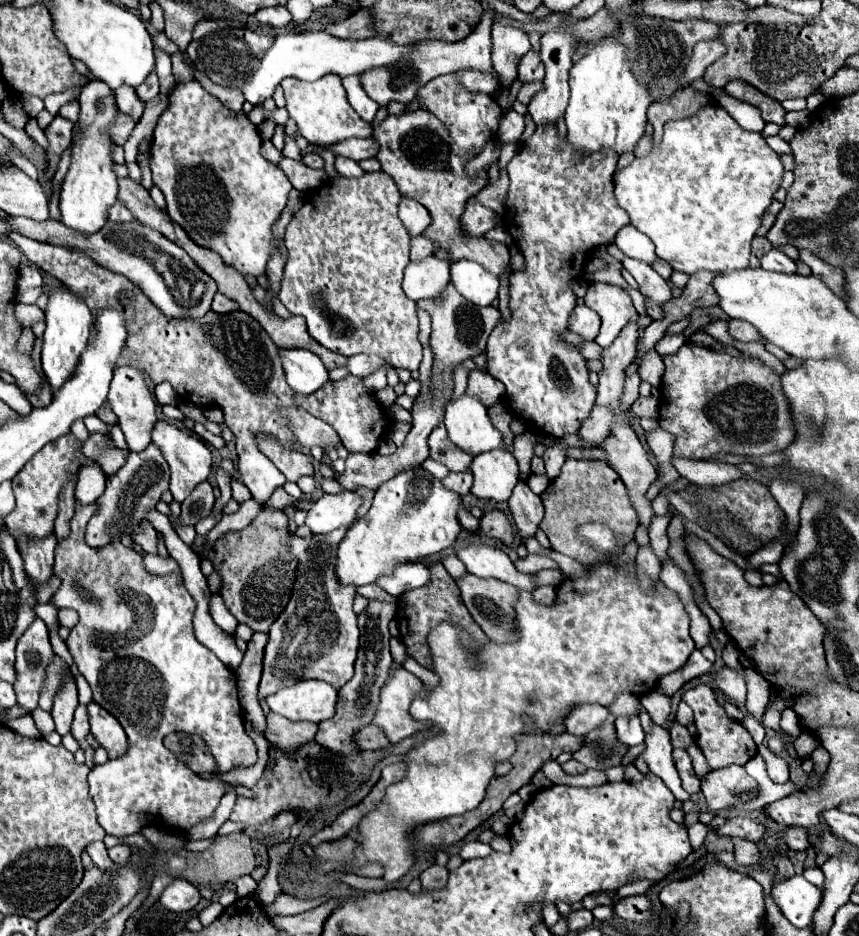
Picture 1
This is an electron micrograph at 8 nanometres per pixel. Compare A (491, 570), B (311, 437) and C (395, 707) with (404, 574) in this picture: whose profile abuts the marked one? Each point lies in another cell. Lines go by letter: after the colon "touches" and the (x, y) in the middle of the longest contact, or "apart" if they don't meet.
A: apart
B: apart
C: apart

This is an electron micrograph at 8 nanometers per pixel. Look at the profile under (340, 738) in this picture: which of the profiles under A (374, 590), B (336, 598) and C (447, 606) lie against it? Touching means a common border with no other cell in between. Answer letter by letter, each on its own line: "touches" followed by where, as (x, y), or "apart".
A: touches (382, 601)
B: touches (356, 655)
C: touches (395, 610)

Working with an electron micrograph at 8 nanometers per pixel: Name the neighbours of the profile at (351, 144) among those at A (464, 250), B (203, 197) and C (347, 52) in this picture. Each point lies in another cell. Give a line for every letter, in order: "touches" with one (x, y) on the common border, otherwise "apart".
A: touches (378, 145)
B: apart
C: apart

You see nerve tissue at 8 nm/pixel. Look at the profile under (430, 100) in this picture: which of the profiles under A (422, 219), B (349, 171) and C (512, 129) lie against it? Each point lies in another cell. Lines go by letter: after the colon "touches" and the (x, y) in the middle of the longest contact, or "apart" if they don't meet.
A: apart
B: apart
C: touches (498, 125)

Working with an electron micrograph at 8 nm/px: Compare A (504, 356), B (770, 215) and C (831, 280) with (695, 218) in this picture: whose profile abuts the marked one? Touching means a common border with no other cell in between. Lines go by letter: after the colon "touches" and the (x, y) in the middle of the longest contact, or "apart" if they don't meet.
A: touches (617, 200)
B: touches (761, 217)
C: apart

